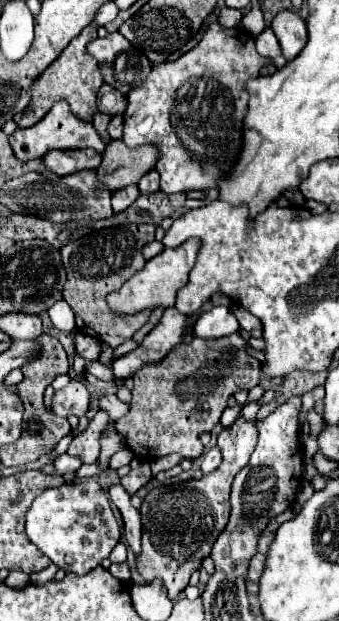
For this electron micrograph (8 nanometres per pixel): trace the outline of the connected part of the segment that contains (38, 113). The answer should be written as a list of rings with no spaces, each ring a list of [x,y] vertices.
[[[91,23],[65,47],[61,57],[57,57],[57,61],[53,61],[53,65],[49,65],[49,69],[45,69],[45,73],[41,73],[41,77],[37,77],[37,81],[33,81],[33,85],[31,85],[31,101],[29,101],[21,121],[17,123],[17,127],[31,127],[31,125],[35,125],[37,121],[41,121],[47,115],[47,111],[59,99],[69,101],[71,111],[77,117],[81,117],[85,121],[91,121],[93,111],[97,111],[95,95],[97,95],[97,89],[103,85],[103,77],[99,73],[97,61],[93,57],[89,57],[87,51],[85,51],[87,43],[93,41],[95,37],[97,37],[97,25]]]

